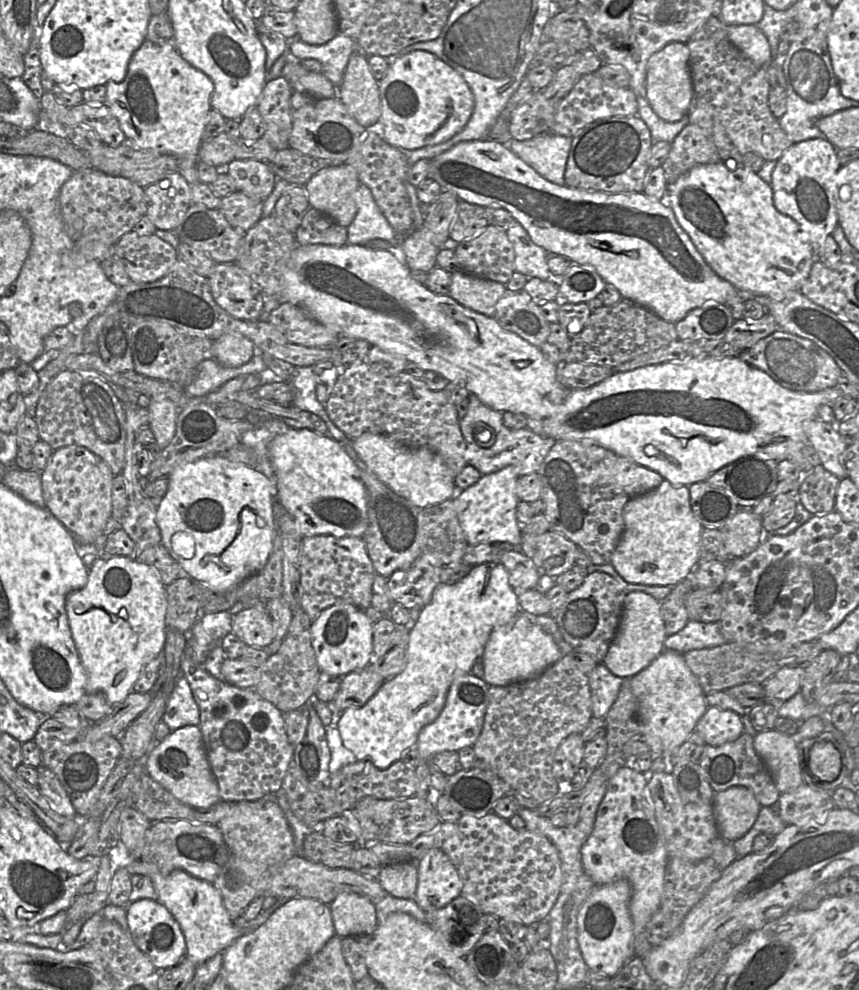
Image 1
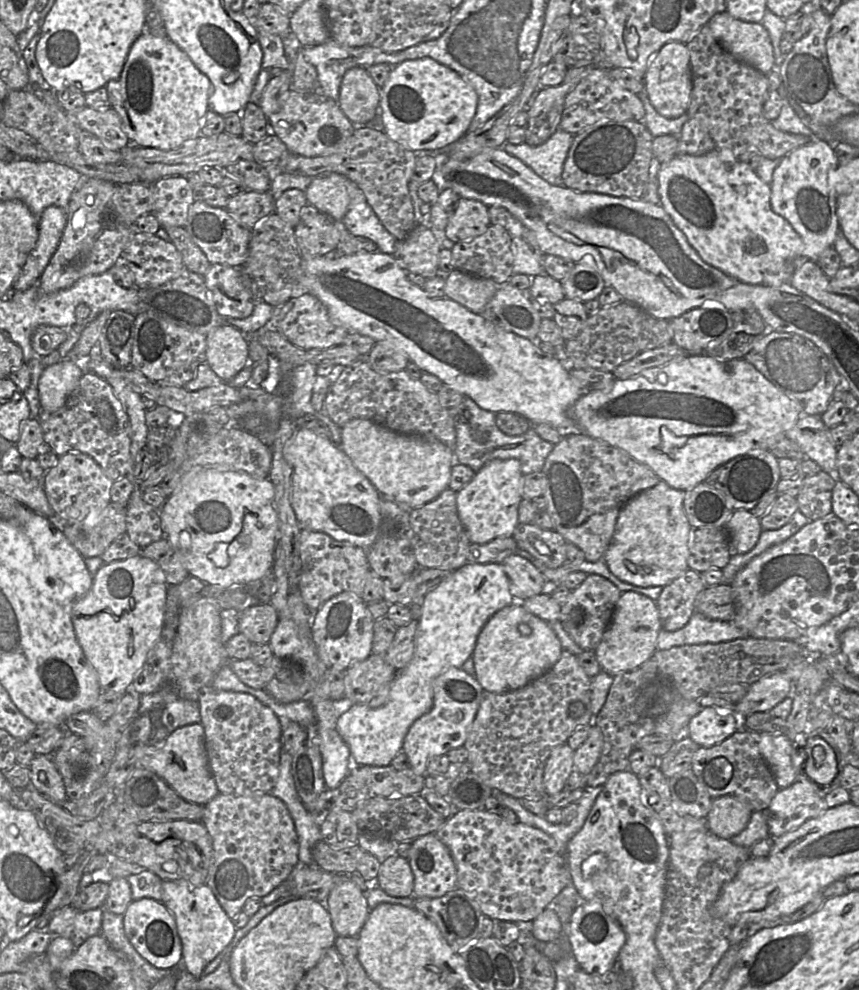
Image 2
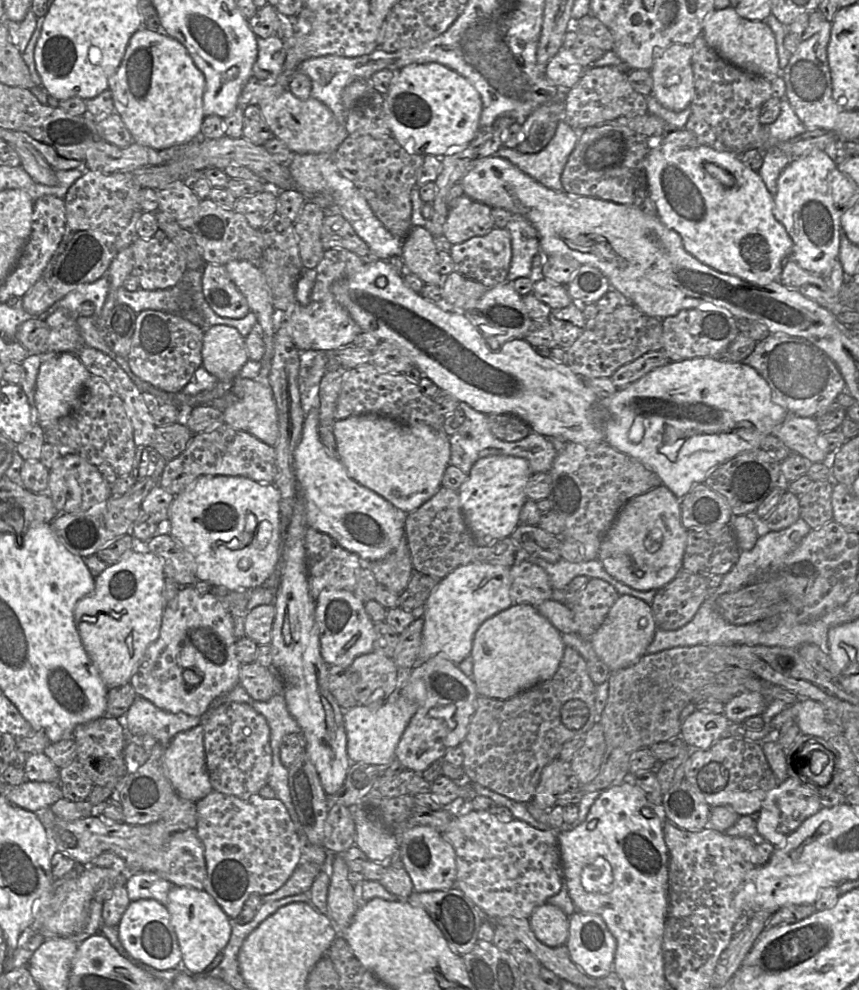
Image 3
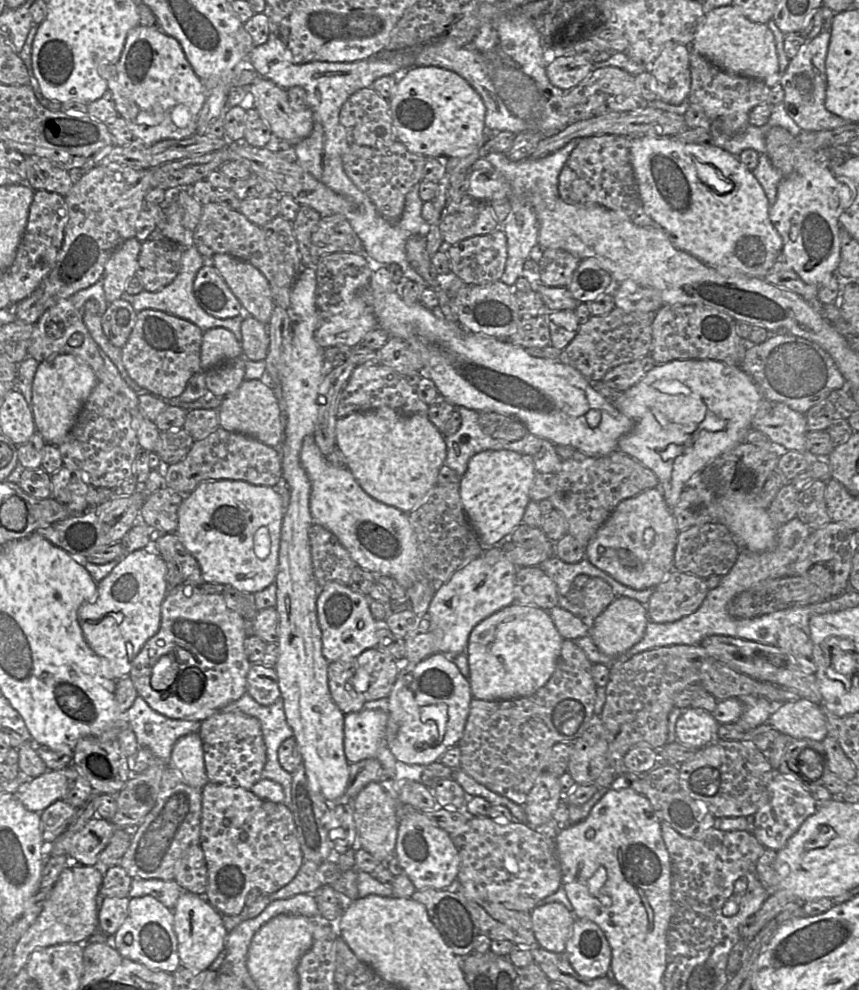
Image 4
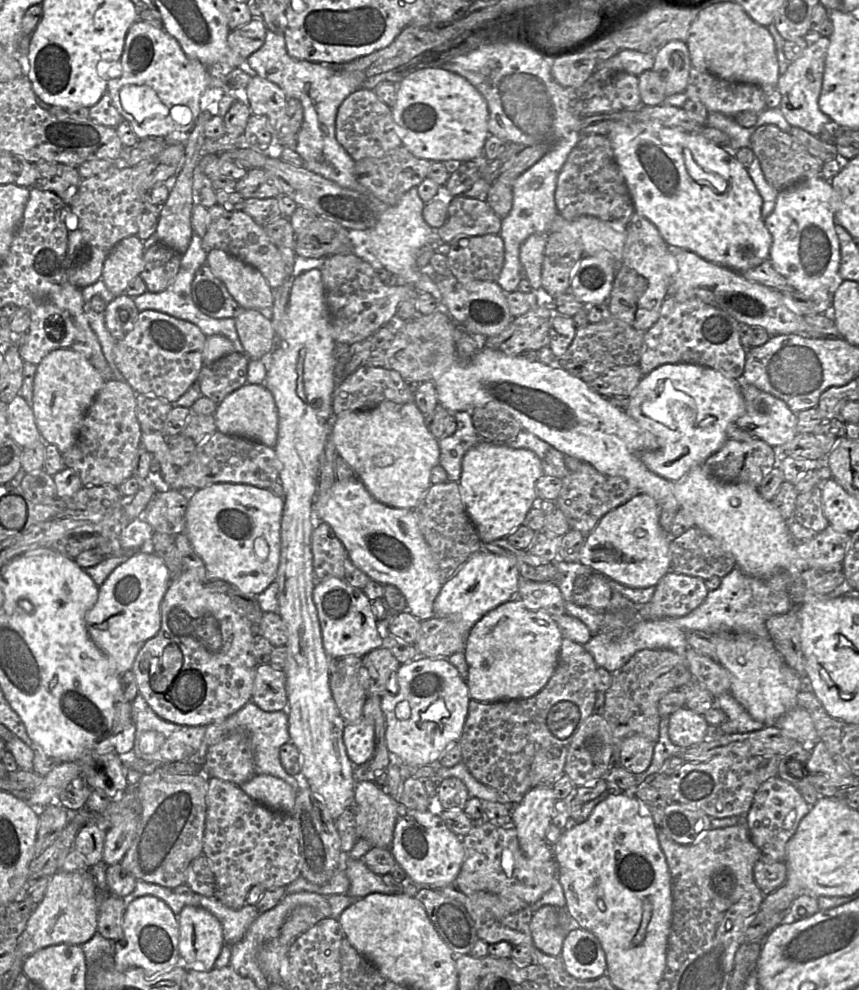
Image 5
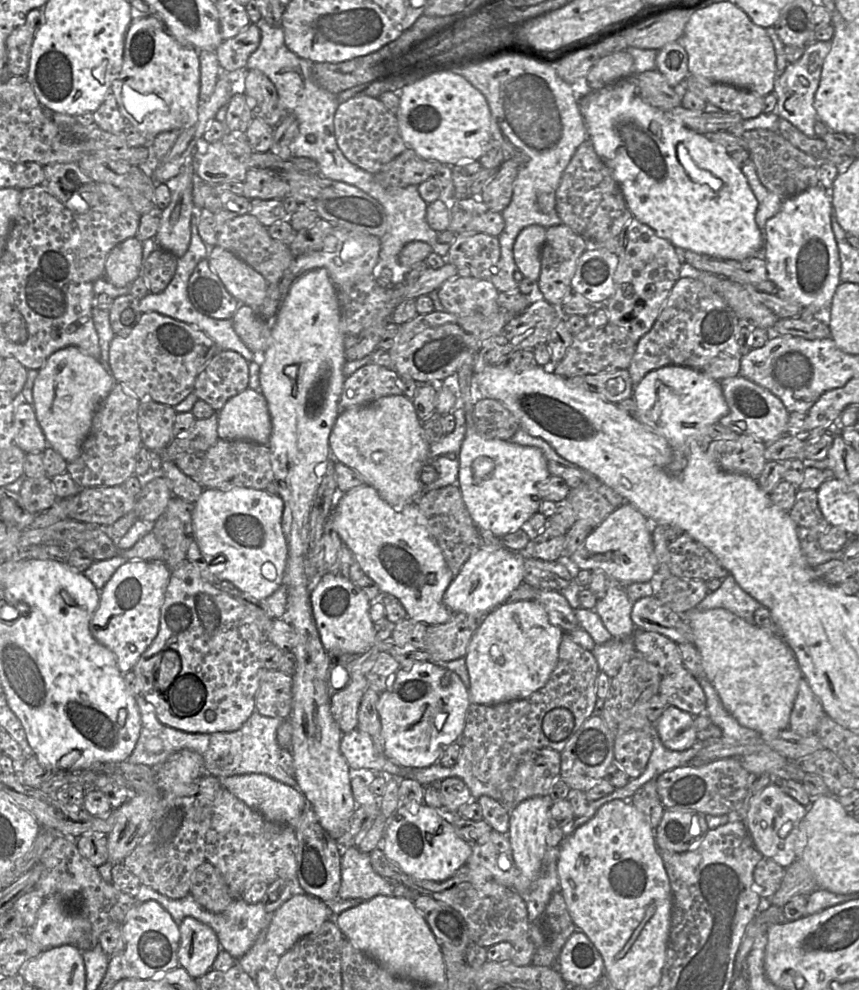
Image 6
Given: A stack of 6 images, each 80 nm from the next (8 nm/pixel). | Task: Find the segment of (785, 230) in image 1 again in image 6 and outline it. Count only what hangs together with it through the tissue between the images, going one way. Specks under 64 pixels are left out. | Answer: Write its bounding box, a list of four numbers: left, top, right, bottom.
[579,91,764,261]

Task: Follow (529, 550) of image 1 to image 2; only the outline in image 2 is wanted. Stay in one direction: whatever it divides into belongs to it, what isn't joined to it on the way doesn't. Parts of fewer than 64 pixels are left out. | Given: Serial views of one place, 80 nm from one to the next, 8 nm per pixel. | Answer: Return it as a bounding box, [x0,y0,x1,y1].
[512,523,567,568]

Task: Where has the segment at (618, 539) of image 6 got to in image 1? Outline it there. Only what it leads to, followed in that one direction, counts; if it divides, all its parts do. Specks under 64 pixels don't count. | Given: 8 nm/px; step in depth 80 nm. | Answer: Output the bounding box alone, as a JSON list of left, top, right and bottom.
[610,480,703,586]

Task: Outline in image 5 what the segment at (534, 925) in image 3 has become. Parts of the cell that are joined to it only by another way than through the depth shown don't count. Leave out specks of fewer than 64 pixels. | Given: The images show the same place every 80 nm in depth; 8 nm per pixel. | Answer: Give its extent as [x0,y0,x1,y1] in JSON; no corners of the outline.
[530,905,574,956]

